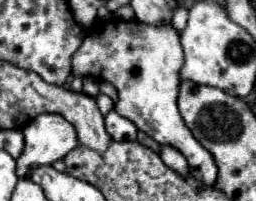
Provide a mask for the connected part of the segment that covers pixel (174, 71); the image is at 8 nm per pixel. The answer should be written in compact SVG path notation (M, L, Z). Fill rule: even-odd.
M115 19L89 31L81 47L73 55L73 75L91 75L97 81L109 81L117 87L119 101L115 111L137 125L143 133L153 137L159 145L173 145L189 161L191 173L205 185L217 181L217 165L213 155L193 137L189 127L179 115L177 93L179 93L179 69L183 65L183 49L179 33L171 23L149 25L137 19L121 21Z

